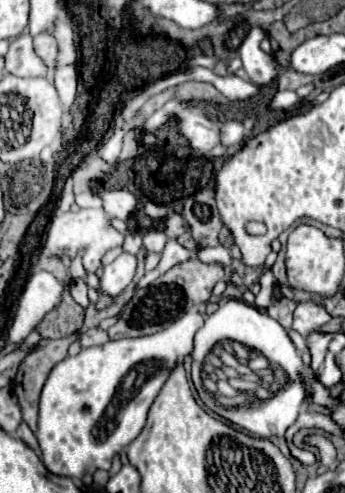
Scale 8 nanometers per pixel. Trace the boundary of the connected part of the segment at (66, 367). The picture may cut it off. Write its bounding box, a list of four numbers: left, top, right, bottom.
[38,313,204,477]

